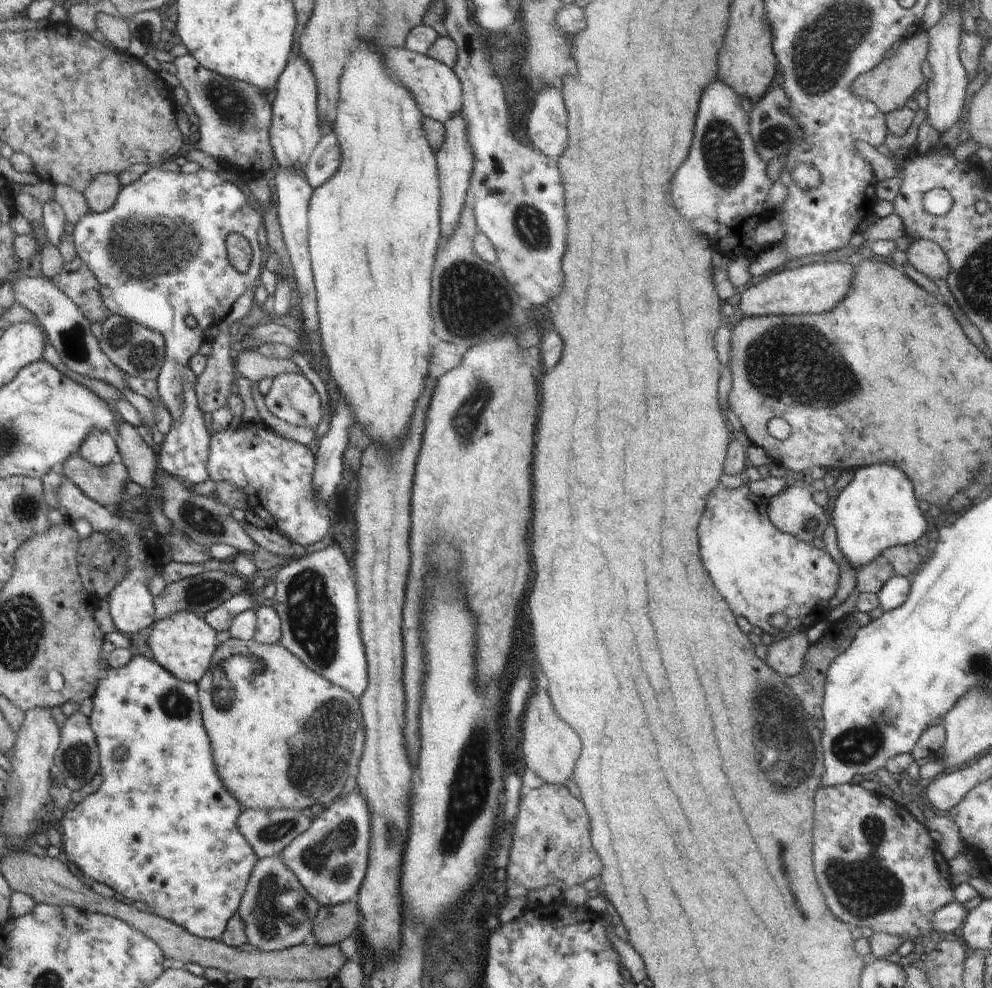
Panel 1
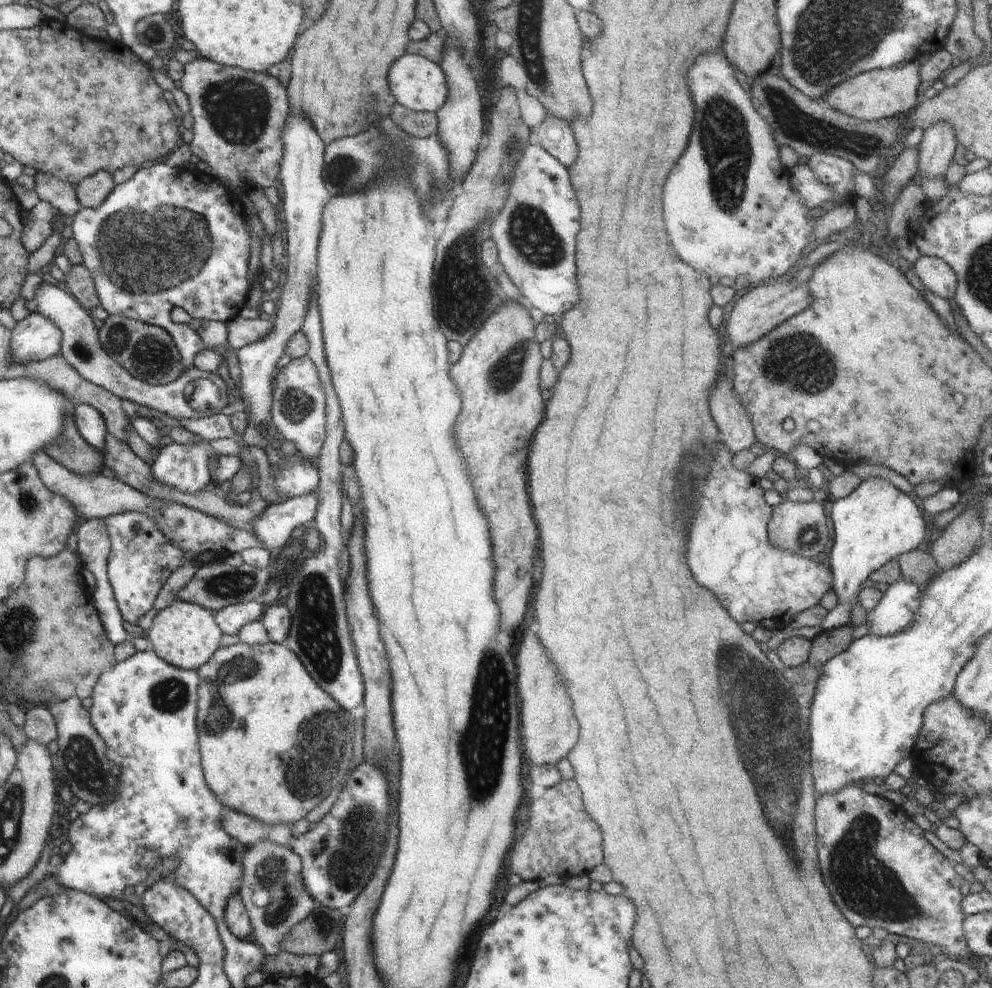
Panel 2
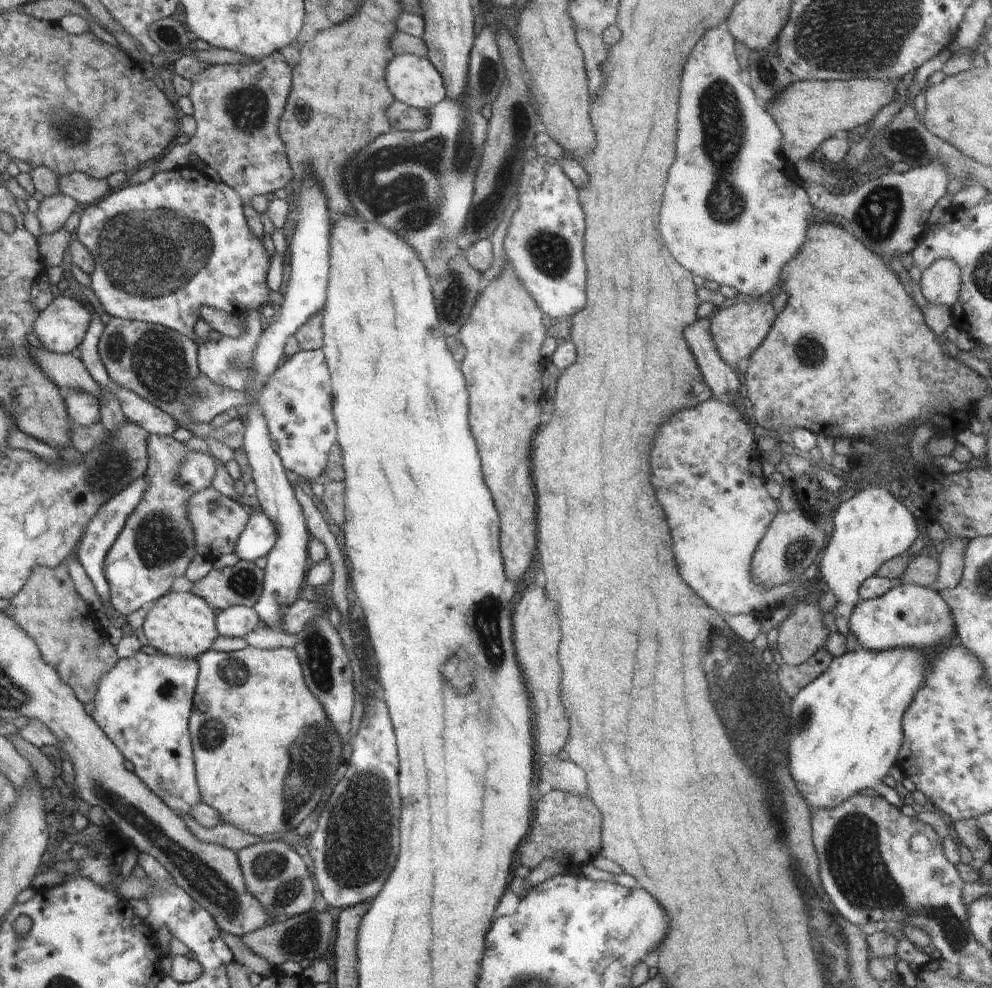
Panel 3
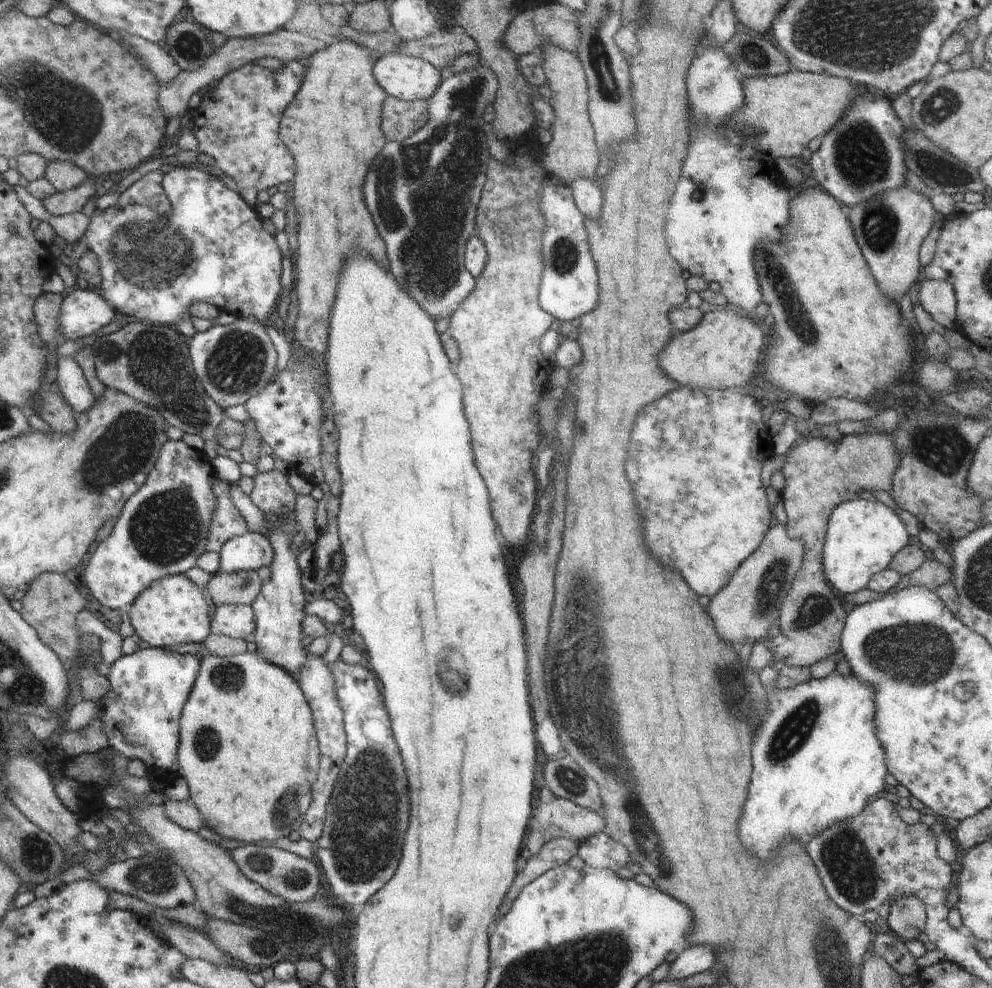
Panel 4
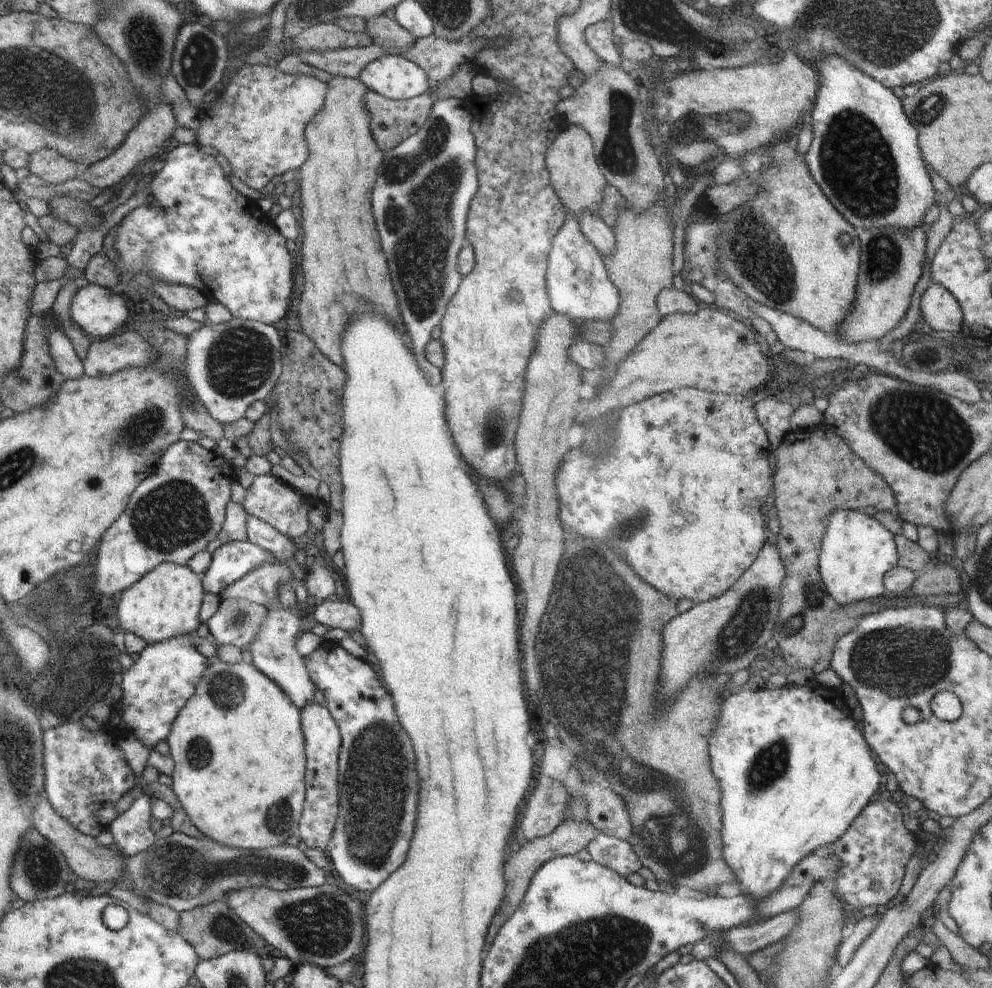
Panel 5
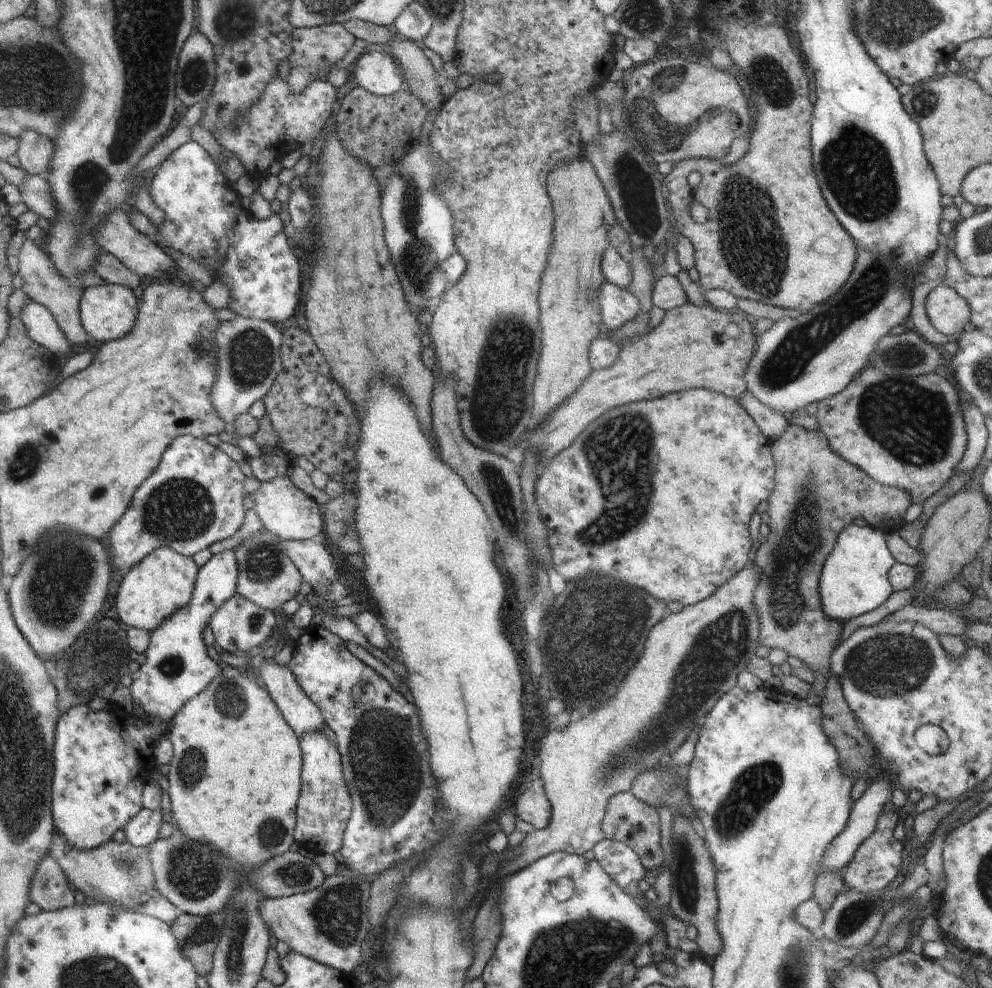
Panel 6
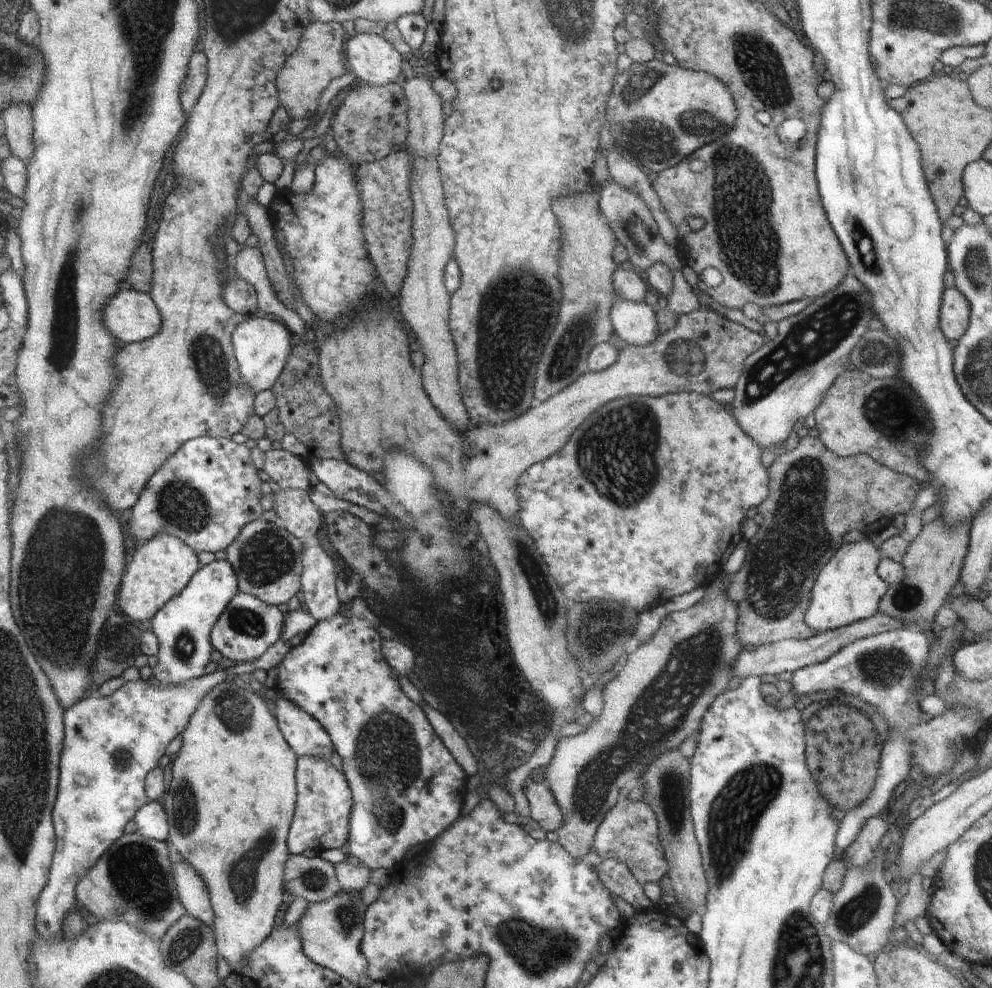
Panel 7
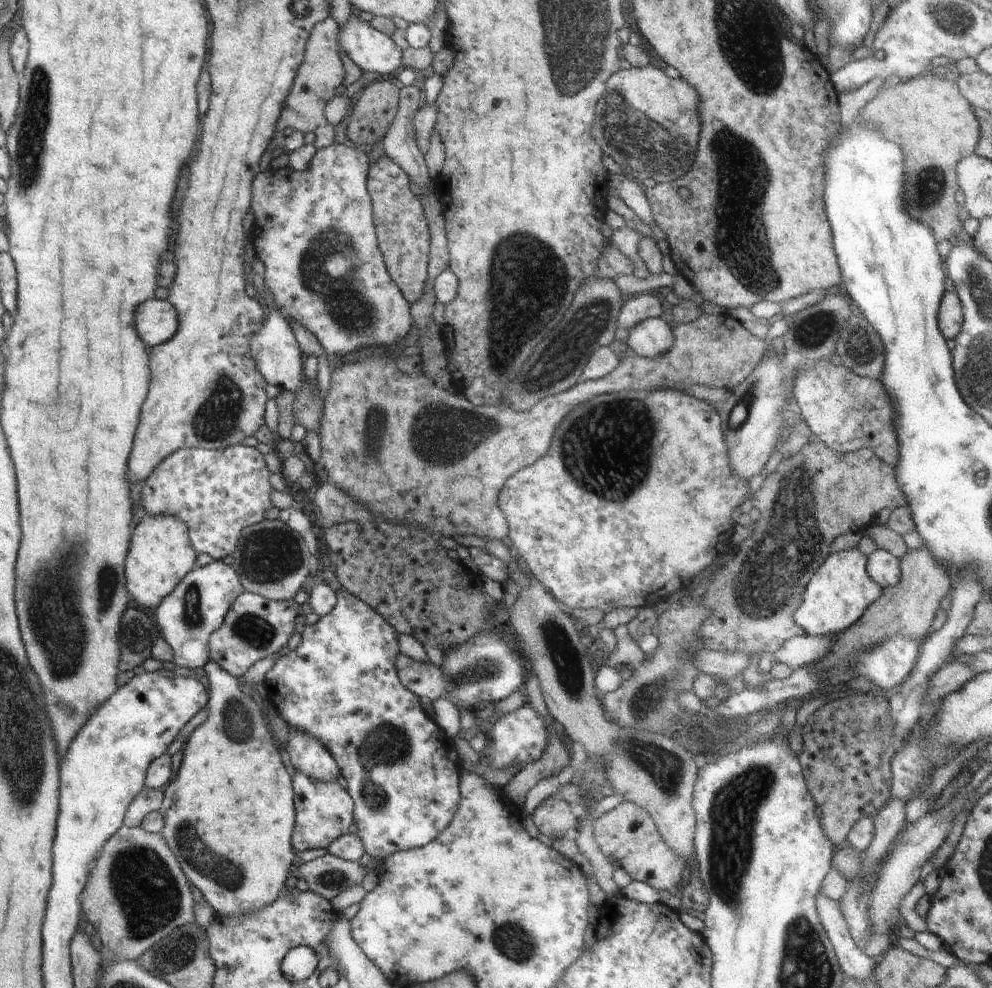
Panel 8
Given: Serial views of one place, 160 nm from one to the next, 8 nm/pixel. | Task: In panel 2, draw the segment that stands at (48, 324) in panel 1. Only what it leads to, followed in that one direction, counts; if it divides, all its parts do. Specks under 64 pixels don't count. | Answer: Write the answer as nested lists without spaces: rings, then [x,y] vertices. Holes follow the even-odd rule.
[[[43,286],[36,290],[38,312],[52,319],[61,330],[61,352],[63,359],[86,380],[109,390],[121,399],[134,401],[136,404],[158,410],[166,416],[174,418],[202,418],[221,413],[221,408],[227,404],[227,385],[217,374],[201,371],[194,365],[189,366],[173,383],[167,385],[151,385],[134,378],[125,368],[122,368],[102,348],[99,339],[99,324],[80,303],[75,302],[58,286]]]

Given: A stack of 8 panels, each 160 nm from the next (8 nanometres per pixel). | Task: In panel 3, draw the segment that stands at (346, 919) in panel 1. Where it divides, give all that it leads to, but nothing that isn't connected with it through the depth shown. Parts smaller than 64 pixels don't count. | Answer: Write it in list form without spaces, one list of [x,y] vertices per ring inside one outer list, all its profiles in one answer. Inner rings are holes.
[[[321,906],[303,913],[302,916],[294,916],[286,921],[269,924],[257,931],[248,932],[241,938],[246,948],[250,948],[254,954],[264,958],[274,967],[286,961],[300,963],[307,959],[312,962],[328,952],[333,923],[333,916]]]

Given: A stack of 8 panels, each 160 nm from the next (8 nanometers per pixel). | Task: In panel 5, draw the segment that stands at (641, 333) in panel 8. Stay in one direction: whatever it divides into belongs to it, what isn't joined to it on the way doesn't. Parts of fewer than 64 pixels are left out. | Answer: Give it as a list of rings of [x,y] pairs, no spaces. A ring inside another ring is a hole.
[[[566,208],[565,211],[567,215],[564,224],[553,238],[553,243],[548,255],[546,286],[551,300],[551,307],[557,313],[565,314],[572,320],[577,320],[579,323],[588,320],[592,322],[593,325],[606,326],[606,324],[612,321],[619,313],[618,304],[620,304],[621,298],[618,298],[618,289],[609,279],[607,268],[599,252],[592,246],[592,243],[584,234],[582,234],[579,220]]]

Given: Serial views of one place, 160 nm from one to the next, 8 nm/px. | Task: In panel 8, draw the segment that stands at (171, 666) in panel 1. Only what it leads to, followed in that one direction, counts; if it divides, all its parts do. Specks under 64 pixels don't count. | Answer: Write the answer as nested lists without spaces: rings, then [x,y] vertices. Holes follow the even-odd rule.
[[[148,515],[134,531],[134,544],[130,544],[130,560],[126,560],[126,584],[134,592],[136,606],[157,608],[177,584],[192,571],[196,562],[194,544],[189,539],[188,526],[170,515]]]

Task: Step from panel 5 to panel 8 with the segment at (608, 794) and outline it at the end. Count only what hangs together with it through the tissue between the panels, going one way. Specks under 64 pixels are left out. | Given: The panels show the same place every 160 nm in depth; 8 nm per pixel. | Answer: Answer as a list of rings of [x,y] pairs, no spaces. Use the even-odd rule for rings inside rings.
[[[621,802],[617,807],[600,816],[595,822],[595,839],[604,856],[615,867],[625,870],[634,881],[645,882],[657,891],[670,890],[673,886],[681,885],[686,881],[685,871],[687,868],[685,860],[678,858],[677,854],[664,842],[648,811],[633,802]]]

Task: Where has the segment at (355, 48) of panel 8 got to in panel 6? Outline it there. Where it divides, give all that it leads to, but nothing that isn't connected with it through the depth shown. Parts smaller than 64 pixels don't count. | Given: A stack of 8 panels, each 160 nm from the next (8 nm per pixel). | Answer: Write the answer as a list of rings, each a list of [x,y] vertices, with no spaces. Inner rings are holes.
[[[369,48],[351,67],[352,76],[359,87],[374,95],[390,96],[404,88],[404,72],[391,54]]]

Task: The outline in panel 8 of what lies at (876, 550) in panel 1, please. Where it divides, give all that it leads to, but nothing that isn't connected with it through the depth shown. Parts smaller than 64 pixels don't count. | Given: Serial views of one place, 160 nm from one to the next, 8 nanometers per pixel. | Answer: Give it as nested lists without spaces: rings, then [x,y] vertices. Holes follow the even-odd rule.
[[[858,548],[830,553],[821,567],[811,576],[803,592],[800,606],[794,612],[794,622],[806,635],[827,637],[843,633],[882,594],[866,570],[867,556]]]

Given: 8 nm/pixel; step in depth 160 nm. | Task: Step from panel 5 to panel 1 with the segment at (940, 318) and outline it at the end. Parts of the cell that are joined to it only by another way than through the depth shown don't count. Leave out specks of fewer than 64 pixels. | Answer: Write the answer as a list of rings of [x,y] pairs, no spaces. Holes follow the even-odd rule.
[[[924,239],[910,240],[909,243],[906,252],[909,264],[934,282],[947,278],[950,272],[949,260],[938,244]]]

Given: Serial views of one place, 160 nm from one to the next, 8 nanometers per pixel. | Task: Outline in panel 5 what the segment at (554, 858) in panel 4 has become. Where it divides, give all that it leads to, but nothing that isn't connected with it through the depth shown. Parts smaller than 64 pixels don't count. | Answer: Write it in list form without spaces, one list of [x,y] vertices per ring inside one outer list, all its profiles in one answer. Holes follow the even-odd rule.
[[[582,797],[569,798],[565,819],[551,832],[549,835],[529,840],[523,844],[518,852],[510,854],[510,858],[504,864],[504,880],[506,880],[506,892],[504,898],[494,914],[494,920],[488,928],[488,936],[486,942],[492,944],[492,940],[496,938],[500,926],[504,926],[504,922],[510,918],[510,914],[516,912],[518,904],[522,902],[522,898],[526,896],[526,891],[533,877],[533,874],[550,859],[562,855],[575,855],[582,848],[586,848],[587,844],[598,834],[597,828],[588,820],[587,802]]]

